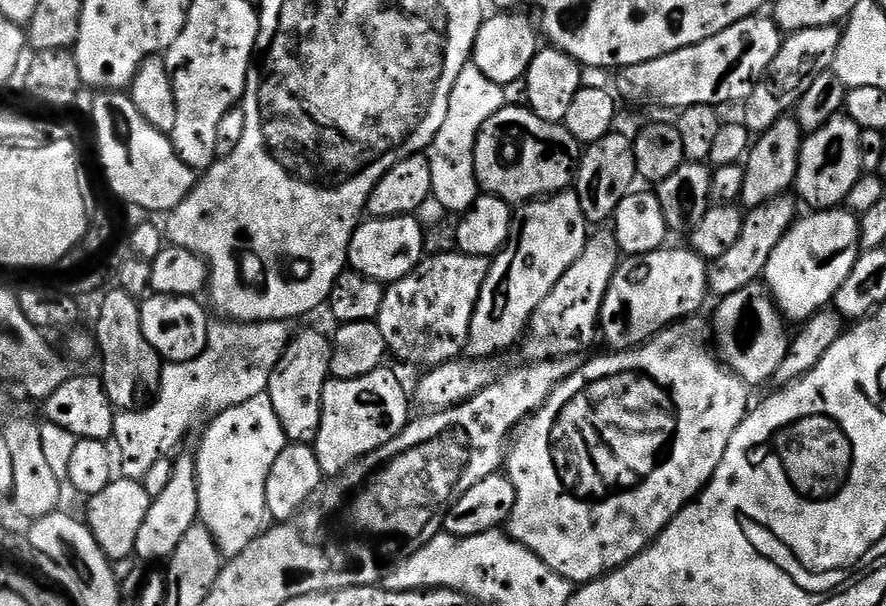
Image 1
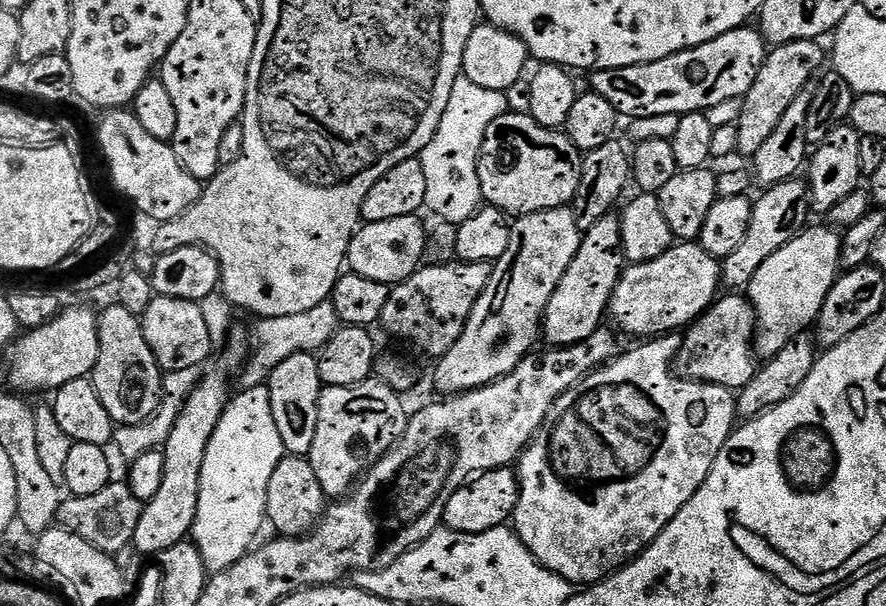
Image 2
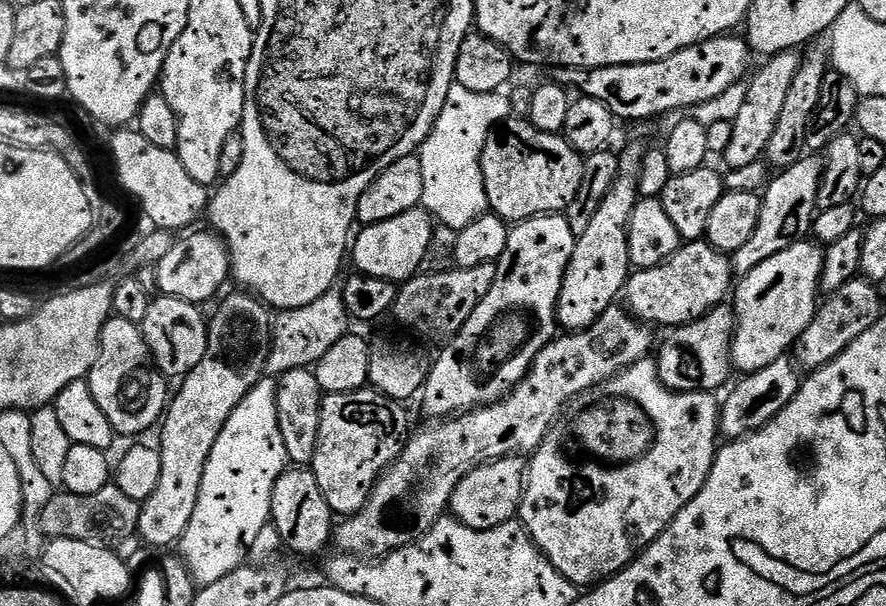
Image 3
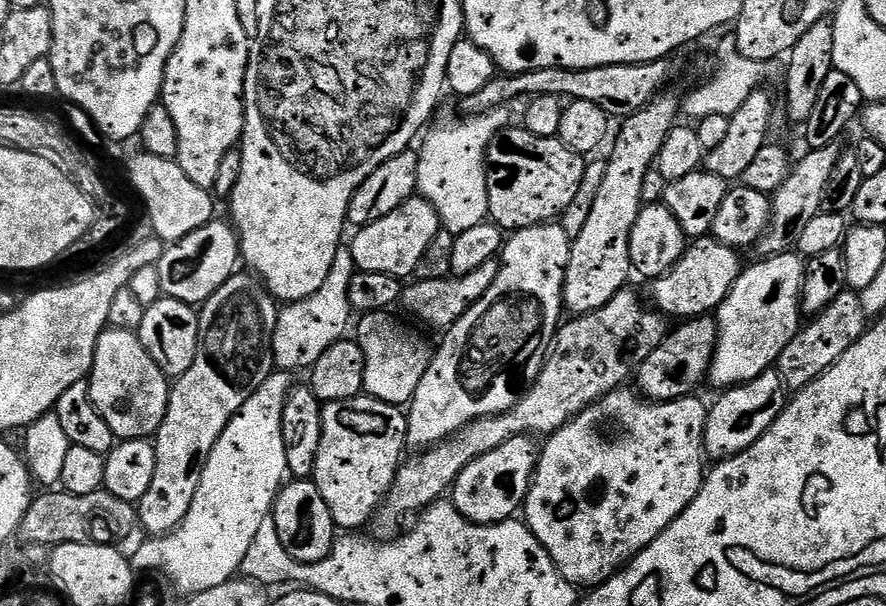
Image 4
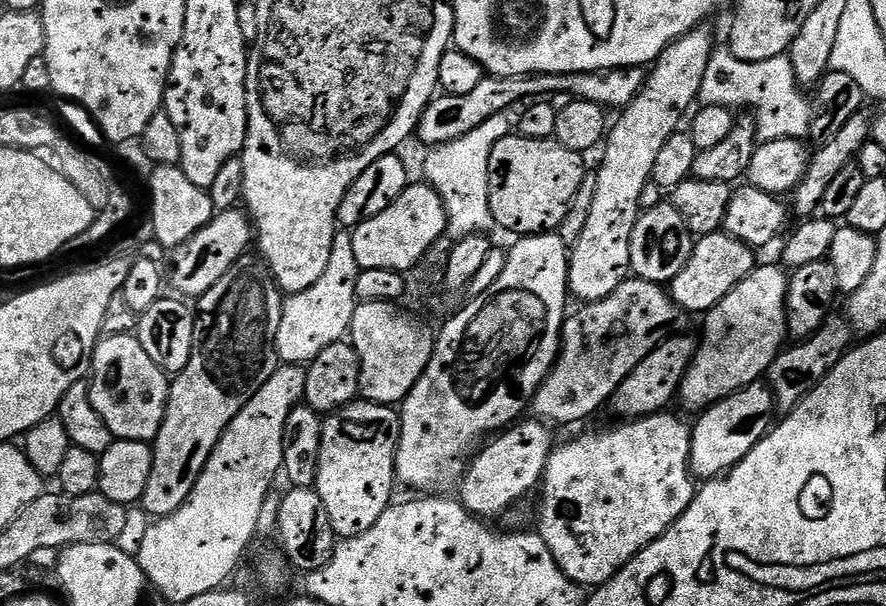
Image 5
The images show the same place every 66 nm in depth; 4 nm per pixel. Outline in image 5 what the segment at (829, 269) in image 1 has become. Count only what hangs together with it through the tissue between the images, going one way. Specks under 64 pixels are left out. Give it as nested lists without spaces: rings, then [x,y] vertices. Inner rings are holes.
[[[768,264],[758,266],[718,306],[703,317],[704,337],[698,340],[696,356],[688,373],[680,382],[679,399],[688,408],[703,410],[724,400],[733,392],[741,392],[757,383],[785,347],[789,339],[788,282],[790,276],[783,267]]]

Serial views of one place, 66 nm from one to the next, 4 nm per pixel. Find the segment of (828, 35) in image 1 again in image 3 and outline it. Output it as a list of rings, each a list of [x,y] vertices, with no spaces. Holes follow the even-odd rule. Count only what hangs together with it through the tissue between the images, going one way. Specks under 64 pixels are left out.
[[[796,50],[779,52],[777,56],[767,57],[763,63],[764,65],[757,70],[756,77],[754,72],[747,81],[745,100],[737,116],[731,121],[730,143],[722,154],[722,160],[728,163],[729,169],[750,166],[750,162],[758,162],[767,153],[774,126],[778,126],[782,105],[786,103],[786,94],[790,94],[790,86],[794,86],[794,78],[800,73],[802,56]]]

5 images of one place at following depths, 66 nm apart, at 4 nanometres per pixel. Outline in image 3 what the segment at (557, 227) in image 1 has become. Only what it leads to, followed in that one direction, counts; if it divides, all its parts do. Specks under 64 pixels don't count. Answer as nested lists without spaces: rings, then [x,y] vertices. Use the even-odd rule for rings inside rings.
[[[564,214],[521,220],[509,231],[506,250],[495,261],[496,281],[494,286],[490,286],[490,294],[478,302],[478,310],[466,318],[466,326],[462,326],[460,333],[441,347],[444,349],[440,357],[435,357],[428,378],[424,381],[422,397],[428,418],[447,418],[468,412],[471,408],[496,404],[528,377],[534,358],[538,358],[541,350],[551,344],[557,335],[556,303],[568,263],[576,249],[576,238]]]

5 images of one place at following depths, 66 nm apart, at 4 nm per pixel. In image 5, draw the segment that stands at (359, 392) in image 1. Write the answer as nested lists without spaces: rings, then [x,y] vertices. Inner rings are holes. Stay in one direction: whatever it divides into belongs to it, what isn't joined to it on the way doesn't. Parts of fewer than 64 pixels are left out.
[[[353,402],[339,412],[331,413],[323,425],[315,490],[318,498],[322,498],[322,506],[326,506],[329,529],[337,537],[349,540],[358,534],[366,534],[366,530],[370,530],[374,522],[382,518],[389,504],[393,503],[392,487],[398,484],[396,447],[400,441],[400,413],[386,404]]]

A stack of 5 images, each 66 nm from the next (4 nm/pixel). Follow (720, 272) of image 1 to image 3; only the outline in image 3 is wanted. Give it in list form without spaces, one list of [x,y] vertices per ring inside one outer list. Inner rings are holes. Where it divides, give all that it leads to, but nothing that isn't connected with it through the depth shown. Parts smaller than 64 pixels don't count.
[[[806,154],[798,162],[777,171],[769,179],[762,192],[762,214],[758,218],[758,230],[750,234],[750,242],[746,242],[742,250],[731,253],[730,256],[732,271],[737,277],[750,274],[750,270],[762,266],[766,258],[782,254],[782,250],[801,243],[811,233],[812,222],[818,211],[820,179],[823,176],[823,159],[816,154]]]

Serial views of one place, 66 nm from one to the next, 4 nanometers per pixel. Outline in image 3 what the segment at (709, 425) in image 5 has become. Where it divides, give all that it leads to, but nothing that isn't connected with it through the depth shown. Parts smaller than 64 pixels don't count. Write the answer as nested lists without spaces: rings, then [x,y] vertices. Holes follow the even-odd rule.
[[[783,356],[770,362],[770,366],[762,370],[747,373],[740,381],[737,379],[736,389],[722,400],[720,436],[729,441],[740,440],[751,432],[757,432],[759,428],[765,428],[796,397],[796,391],[802,383],[802,376],[799,374],[801,375],[797,365],[788,356]]]

